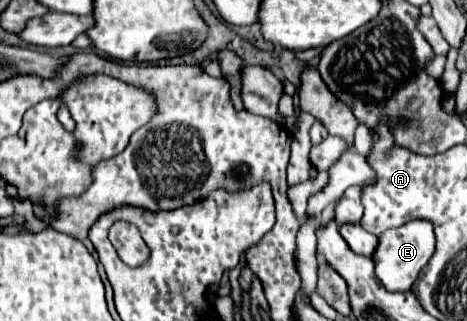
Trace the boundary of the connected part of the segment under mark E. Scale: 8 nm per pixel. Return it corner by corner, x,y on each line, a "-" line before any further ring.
410,220
408,224
386,230
380,234
380,244
374,252
374,262
376,262
376,276
384,284
388,292
406,292
418,278
420,270
428,264
436,250
436,236
430,220

